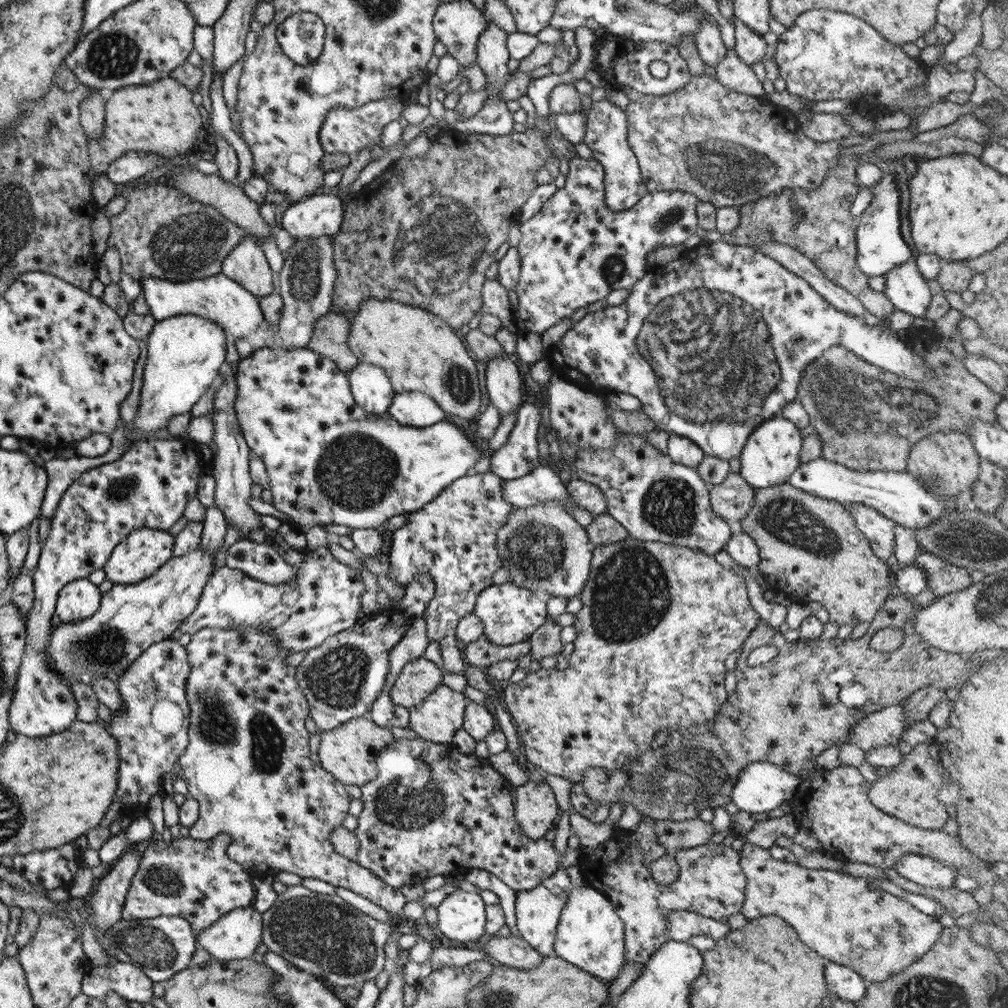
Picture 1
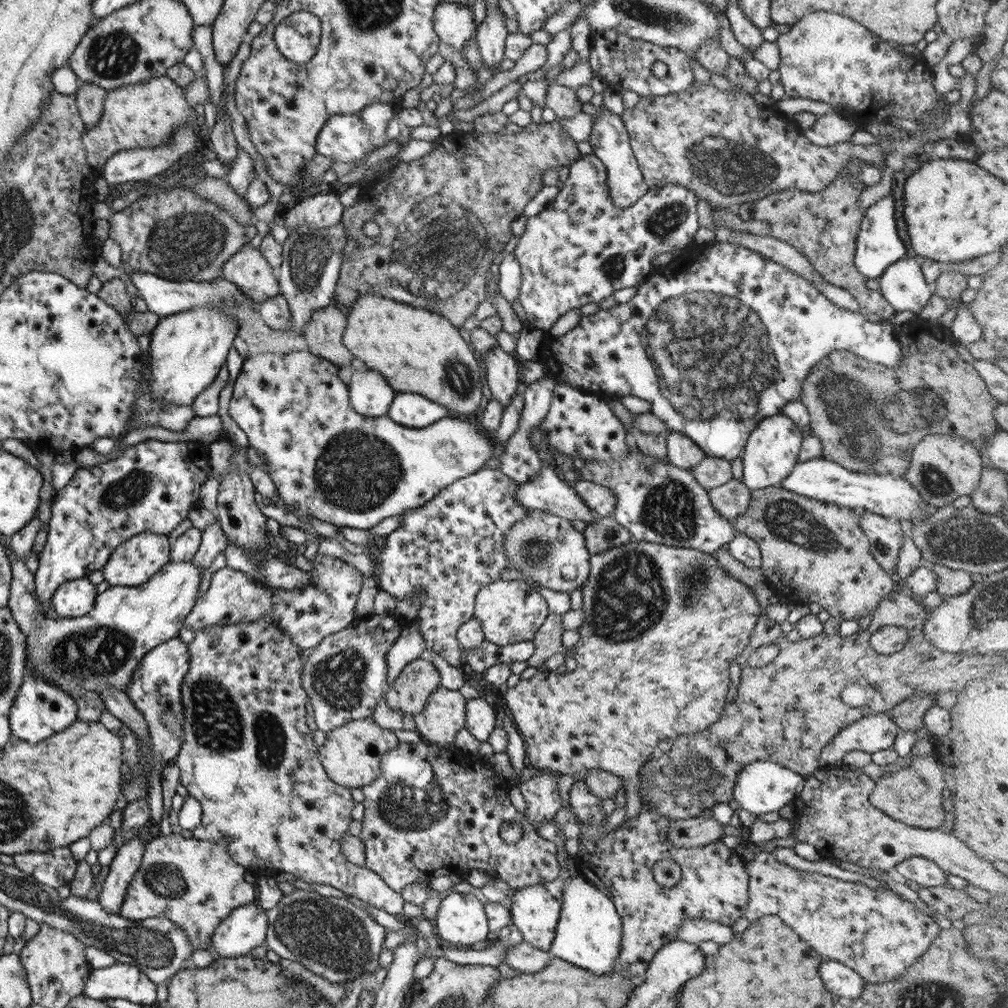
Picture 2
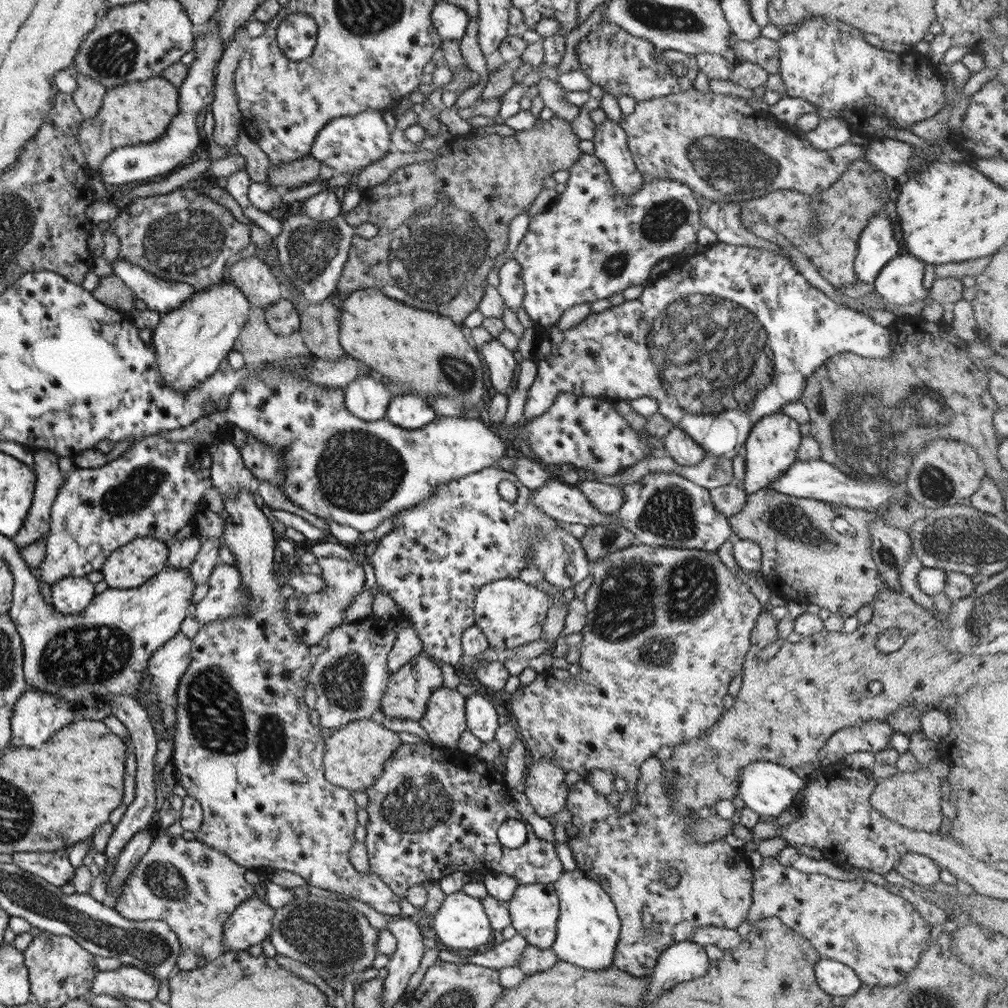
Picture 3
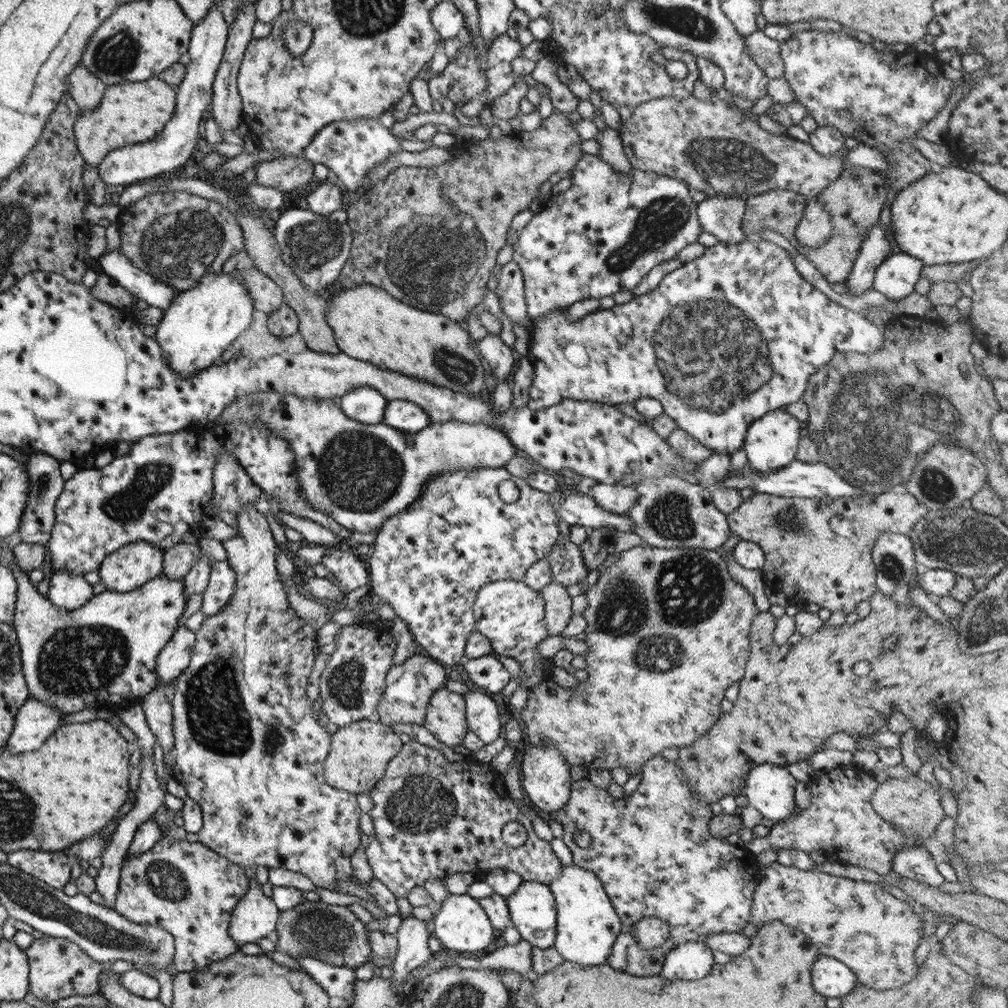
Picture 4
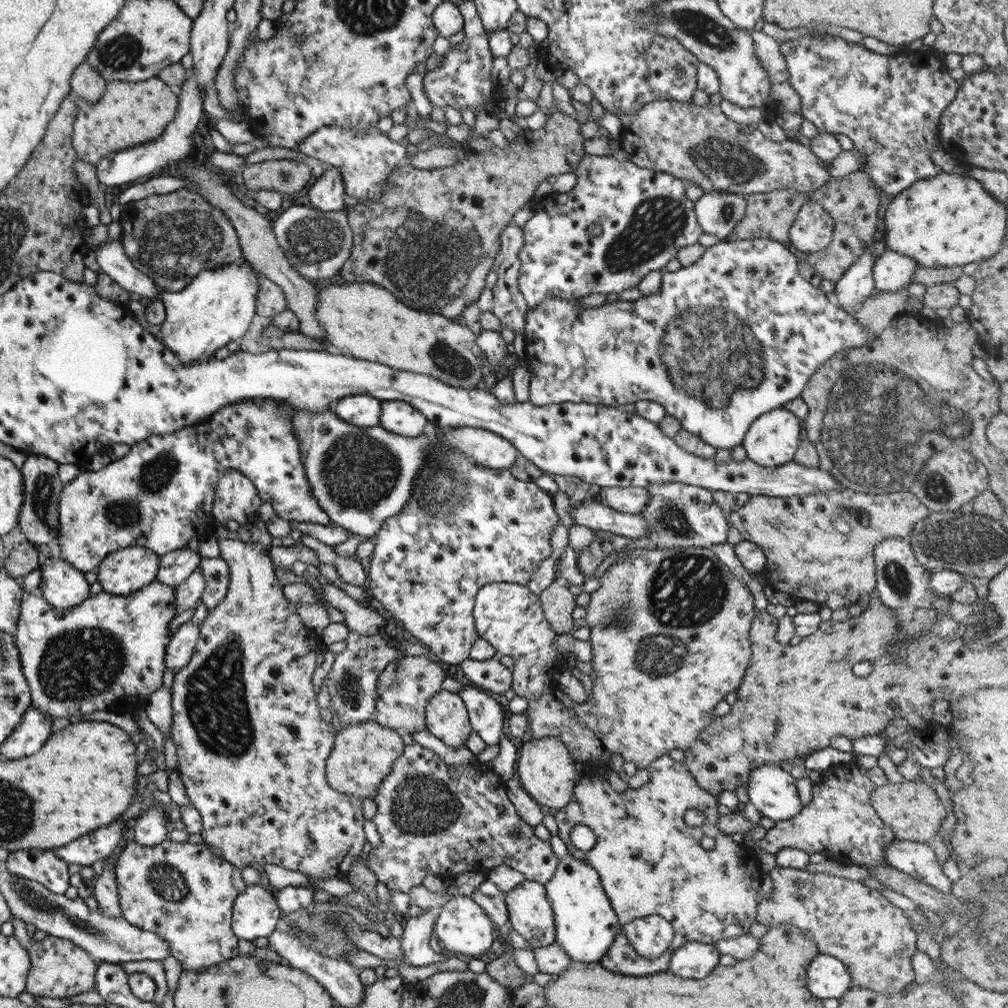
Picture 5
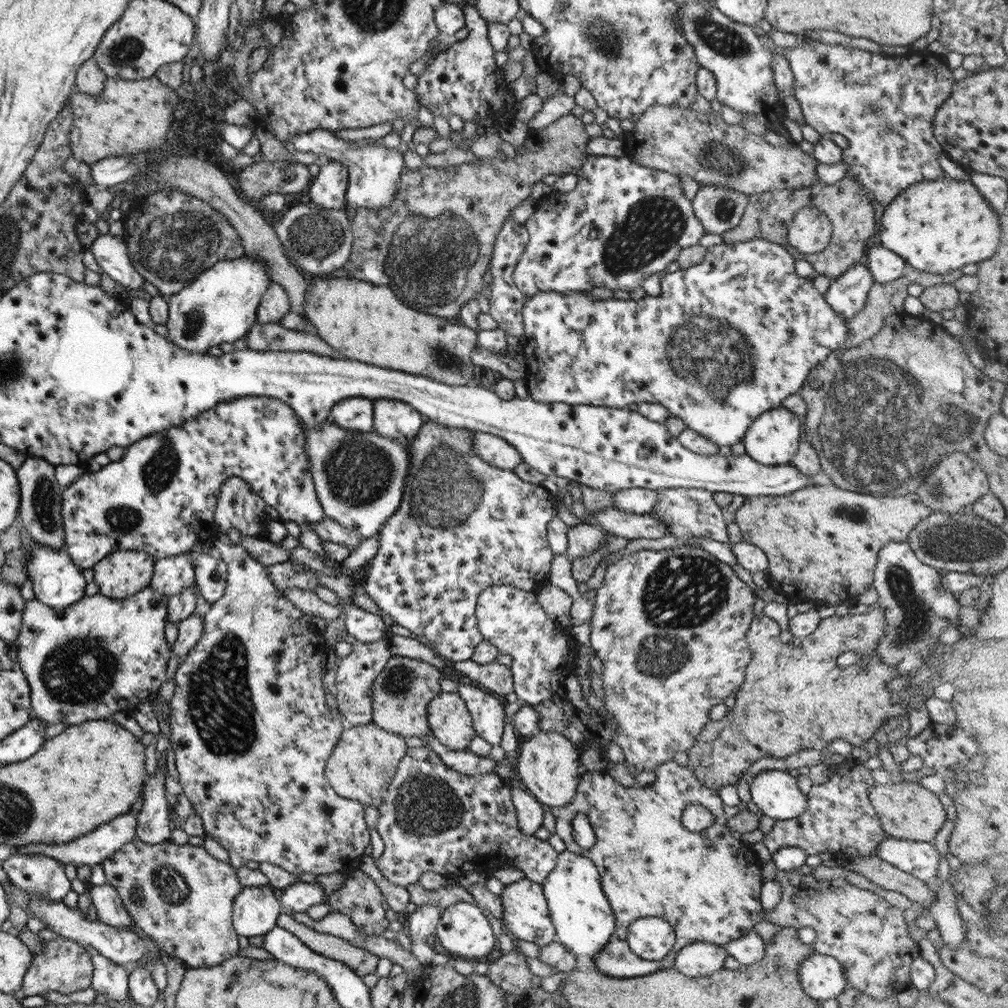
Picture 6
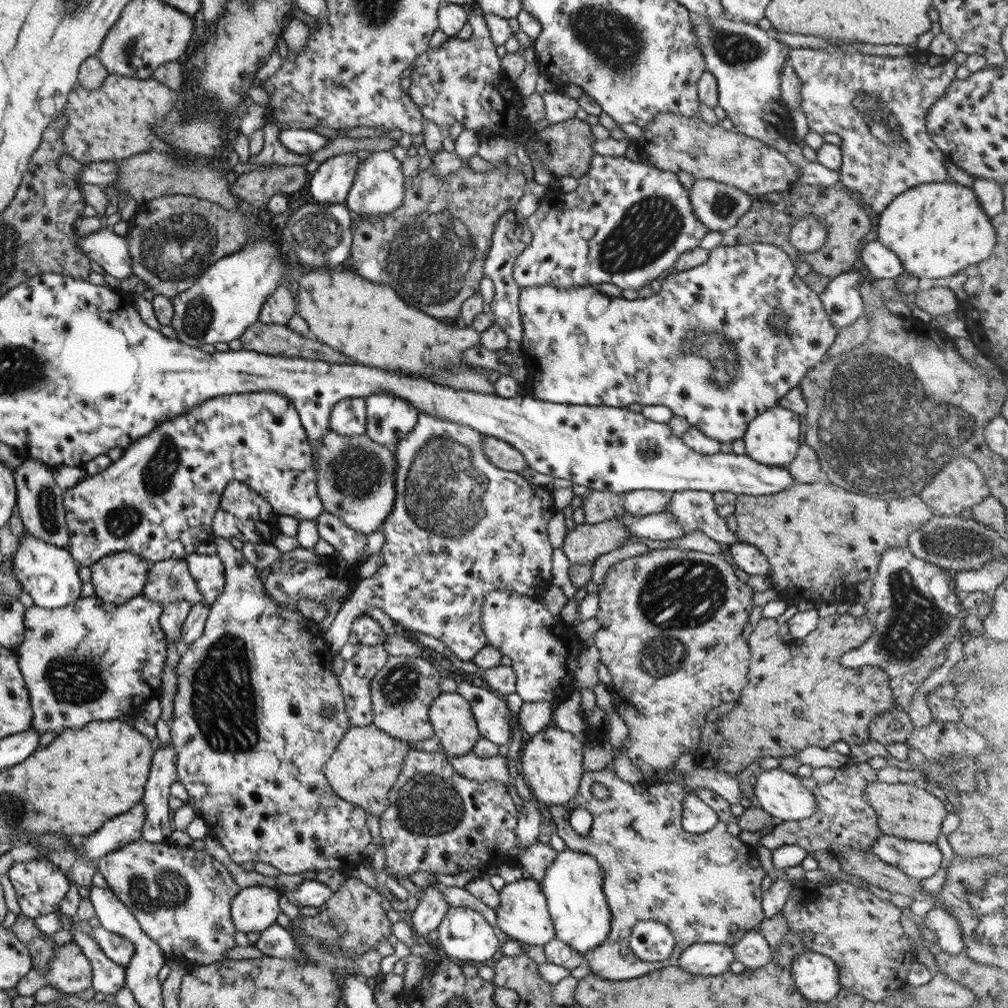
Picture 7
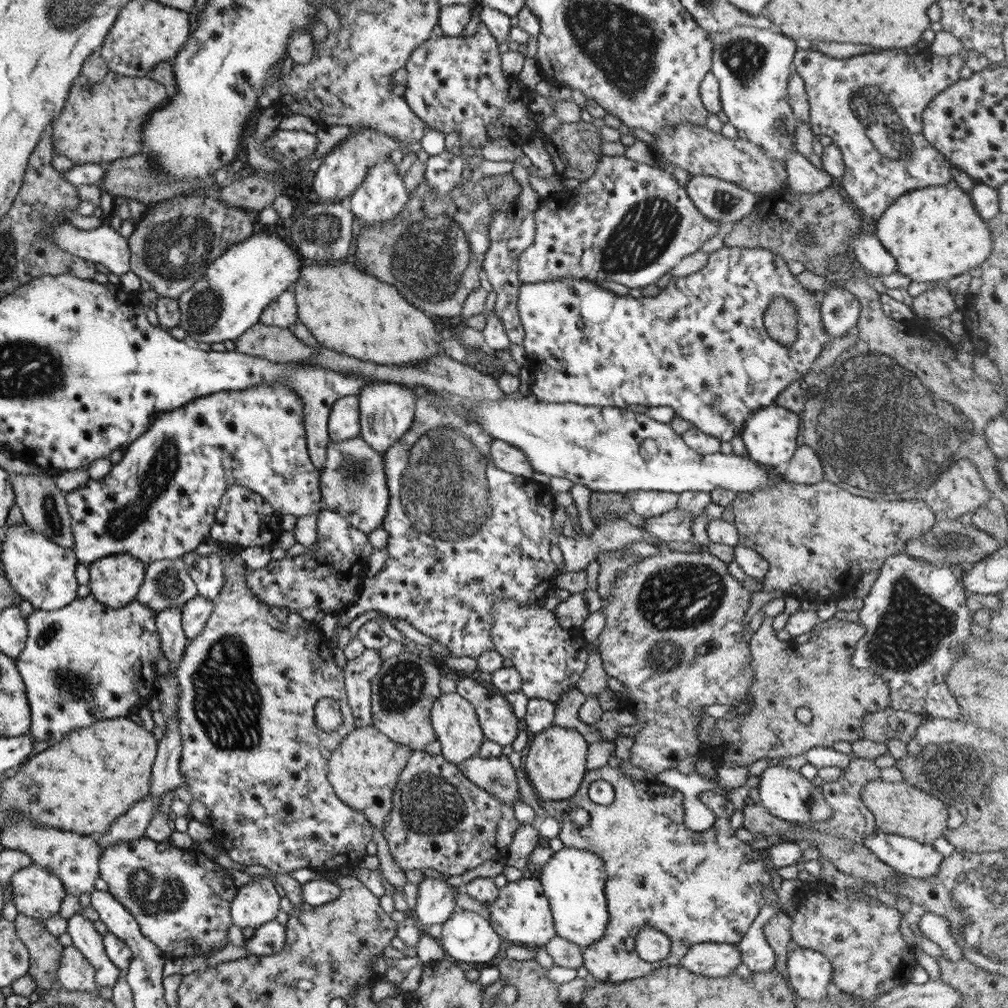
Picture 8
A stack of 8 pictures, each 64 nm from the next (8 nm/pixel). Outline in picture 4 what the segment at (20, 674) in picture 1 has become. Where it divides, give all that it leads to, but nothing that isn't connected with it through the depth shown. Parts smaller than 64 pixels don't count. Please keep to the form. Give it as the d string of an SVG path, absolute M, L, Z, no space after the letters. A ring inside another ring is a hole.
M214 422L206 429L195 427L193 431L182 429L177 433L149 435L130 444L129 452L123 456L112 457L101 468L81 469L75 471L69 479L64 480L62 491L54 504L54 524L49 537L50 571L65 569L82 575L97 570L103 558L110 552L132 542L148 542L163 550L177 544L181 536L191 533L191 528L201 528L201 521L208 515L209 502L212 501L212 476L215 459L219 451L229 451L235 461L243 468L245 474L260 488L262 494L276 498L278 510L288 512L293 517L308 519L323 526L338 536L344 543L351 531L347 531L327 514L315 510L300 495L300 486L296 479L293 454L287 448L287 441L275 437L275 434L253 426L251 422ZM28 696L15 715L9 738L4 746L5 752L19 754L37 750L53 731L61 726L59 722L65 715L67 714L62 714L56 706L49 706Z

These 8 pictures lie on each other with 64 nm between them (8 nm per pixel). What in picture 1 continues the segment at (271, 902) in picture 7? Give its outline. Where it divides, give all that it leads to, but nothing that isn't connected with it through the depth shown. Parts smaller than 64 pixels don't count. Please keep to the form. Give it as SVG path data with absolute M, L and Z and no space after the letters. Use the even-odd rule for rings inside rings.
M241 907L221 916L211 927L199 931L194 940L215 960L239 960L250 957L261 940L261 913L253 907Z

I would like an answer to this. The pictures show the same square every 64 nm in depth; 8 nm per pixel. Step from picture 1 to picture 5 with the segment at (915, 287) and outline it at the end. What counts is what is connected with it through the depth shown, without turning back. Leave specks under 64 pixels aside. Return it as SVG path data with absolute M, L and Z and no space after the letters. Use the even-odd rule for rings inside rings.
M882 247L872 264L874 288L878 291L896 291L913 282L912 272L917 268L916 262L891 249Z

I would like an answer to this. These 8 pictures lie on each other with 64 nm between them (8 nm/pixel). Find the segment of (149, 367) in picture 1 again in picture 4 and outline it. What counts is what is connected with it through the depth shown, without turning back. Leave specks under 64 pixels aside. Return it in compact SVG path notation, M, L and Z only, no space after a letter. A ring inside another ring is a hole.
M235 270L231 273L205 274L195 286L190 289L179 291L164 310L161 320L156 324L156 331L153 339L157 341L164 361L168 369L181 381L189 382L188 378L195 373L200 373L201 369L210 367L213 363L219 362L220 354L233 340L247 328L250 323L252 300L247 287L240 283L235 276Z

